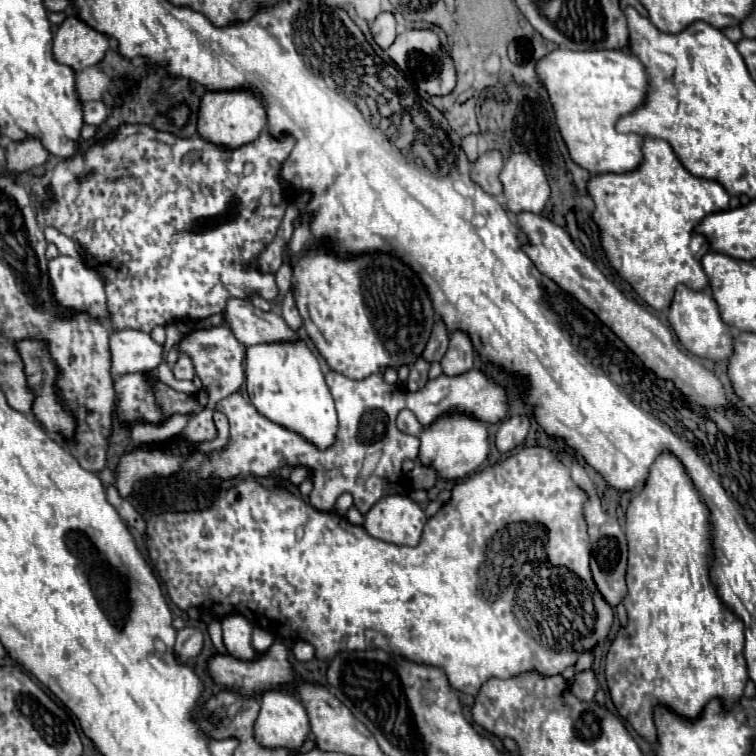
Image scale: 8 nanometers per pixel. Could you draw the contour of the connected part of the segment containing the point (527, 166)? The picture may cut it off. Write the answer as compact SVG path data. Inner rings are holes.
M513 153L509 157L501 171L501 183L513 213L541 213L551 195L545 169L529 153Z

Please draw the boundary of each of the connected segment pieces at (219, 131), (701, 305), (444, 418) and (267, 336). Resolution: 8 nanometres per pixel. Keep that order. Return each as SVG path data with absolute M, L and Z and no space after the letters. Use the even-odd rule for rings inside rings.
M233 89L233 91L207 91L199 107L199 135L215 145L239 147L255 141L259 133L267 127L267 111L259 95L251 89Z
M679 285L675 299L669 307L669 321L681 341L681 345L697 357L707 357L711 361L727 361L733 355L733 335L729 325L721 319L719 307L709 289L693 291L685 285Z
M401 411L397 417L397 427L404 433L419 433L421 449L419 461L431 465L445 479L461 479L473 473L489 453L489 431L487 425L467 413L443 413L431 425L423 427L411 411Z
M231 297L223 311L223 323L245 347L255 343L295 341L297 333L287 327L283 317L273 311L261 311L247 299Z

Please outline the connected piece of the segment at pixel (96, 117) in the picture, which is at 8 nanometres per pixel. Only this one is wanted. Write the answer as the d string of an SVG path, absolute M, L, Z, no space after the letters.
M85 101L85 123L101 125L107 119L107 107L103 101Z

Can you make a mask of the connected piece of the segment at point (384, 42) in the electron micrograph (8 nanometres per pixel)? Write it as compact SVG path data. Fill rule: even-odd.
M381 13L371 25L371 33L373 33L375 43L381 49L387 49L395 41L395 35L397 35L395 33L395 17L393 17L393 13Z

